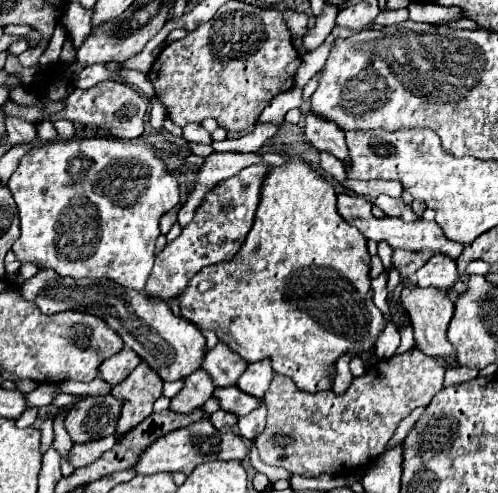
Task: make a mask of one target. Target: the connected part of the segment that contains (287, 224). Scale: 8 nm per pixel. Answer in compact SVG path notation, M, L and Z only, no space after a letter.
M282 154L284 158L286 158L286 162L282 164L282 166L274 166L274 168L270 168L270 172L266 174L266 180L264 180L264 184L262 184L262 192L260 192L260 204L258 204L258 210L256 210L256 218L254 218L254 226L252 226L252 230L248 232L248 236L246 236L246 242L244 242L244 248L234 256L234 260L230 260L230 262L226 262L226 264L214 264L214 266L206 266L206 268L202 268L192 280L190 280L190 284L188 284L188 288L182 292L182 296L178 298L180 300L180 314L186 318L186 320L190 320L192 324L196 324L200 330L212 330L212 332L216 332L216 336L218 336L218 340L220 342L224 342L224 344L228 344L228 348L230 350L234 350L234 352L238 352L248 364L250 362L258 362L258 360L262 360L262 358L270 358L272 360L272 368L274 368L274 372L278 372L278 374L284 374L284 376L288 376L288 378L292 378L294 382L296 382L296 386L300 388L300 390L306 390L306 392L318 392L318 390L328 390L330 388L330 384L332 384L332 380L328 380L328 366L332 366L336 360L338 360L338 356L340 354L344 354L344 352L350 352L350 354L360 354L362 350L368 350L368 348L374 348L374 342L376 342L376 338L378 338L378 334L380 334L380 330L384 328L384 318L382 318L382 312L374 306L374 302L372 300L368 300L368 290L370 290L370 278L368 278L368 270L370 270L370 254L368 254L368 250L366 250L366 238L358 232L358 228L354 228L354 226L350 226L350 224L346 224L342 218L340 218L340 214L338 214L338 210L336 210L336 194L334 194L334 188L332 188L332 184L330 182L326 182L312 166L310 166L310 162L306 162L302 156L286 156L286 154Z

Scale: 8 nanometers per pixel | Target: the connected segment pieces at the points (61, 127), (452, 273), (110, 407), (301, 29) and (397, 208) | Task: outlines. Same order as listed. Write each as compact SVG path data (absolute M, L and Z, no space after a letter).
M58 120L58 122L54 122L54 128L56 128L60 140L72 140L72 138L76 136L76 128L74 128L74 124L70 124L68 120Z
M432 256L418 272L418 286L436 286L440 290L450 290L450 284L458 278L456 262L446 256Z
M88 396L82 398L68 412L64 428L68 430L72 442L82 444L98 440L116 432L116 422L122 412L122 400L108 396Z
M292 8L282 10L282 20L286 28L292 34L292 40L302 40L308 34L308 16L302 12L296 12Z
M378 196L378 198L374 200L374 206L378 206L386 216L396 216L396 218L400 218L400 220L404 220L404 222L412 222L412 220L416 220L412 208L406 206L400 198Z

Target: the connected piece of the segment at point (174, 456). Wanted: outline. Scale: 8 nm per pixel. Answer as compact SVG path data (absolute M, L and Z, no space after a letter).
M208 418L194 422L186 428L178 428L176 432L168 432L160 436L154 444L150 444L132 466L136 474L156 474L156 472L184 472L190 474L196 466L210 462L210 460L242 460L246 456L246 446L240 436L226 432L220 434Z

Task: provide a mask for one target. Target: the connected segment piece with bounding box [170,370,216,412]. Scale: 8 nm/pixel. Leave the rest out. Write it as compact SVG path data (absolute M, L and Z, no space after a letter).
M196 370L186 378L186 386L172 398L170 408L174 412L192 412L202 406L214 392L214 384L204 370Z

